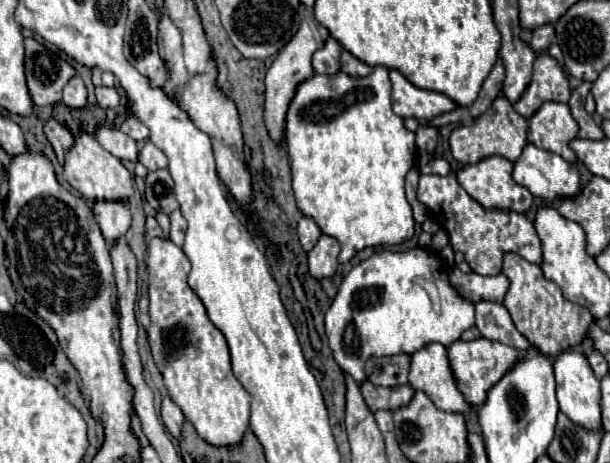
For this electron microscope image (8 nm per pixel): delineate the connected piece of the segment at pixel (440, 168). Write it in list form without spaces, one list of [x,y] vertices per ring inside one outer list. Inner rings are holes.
[[[433,158],[427,166],[419,168],[421,174],[439,174],[439,176],[447,176],[451,172],[451,166],[445,158]]]

